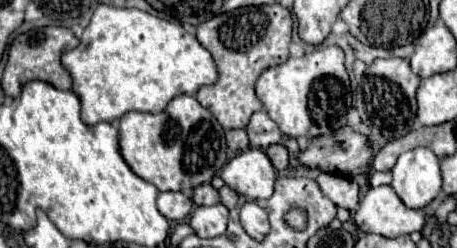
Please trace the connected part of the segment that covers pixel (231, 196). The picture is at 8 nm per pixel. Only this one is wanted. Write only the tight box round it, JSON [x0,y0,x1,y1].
[219,186,237,210]

